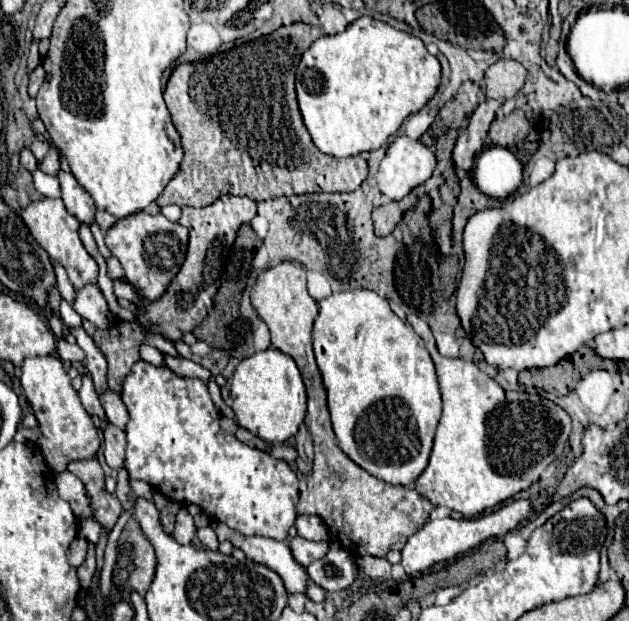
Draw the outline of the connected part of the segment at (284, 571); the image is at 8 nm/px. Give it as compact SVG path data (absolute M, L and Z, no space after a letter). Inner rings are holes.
M211 522L211 528L215 530L219 542L229 540L235 548L241 548L253 562L265 564L275 570L283 578L287 592L305 592L307 572L291 556L287 542L269 540L265 536L243 536L221 522Z

